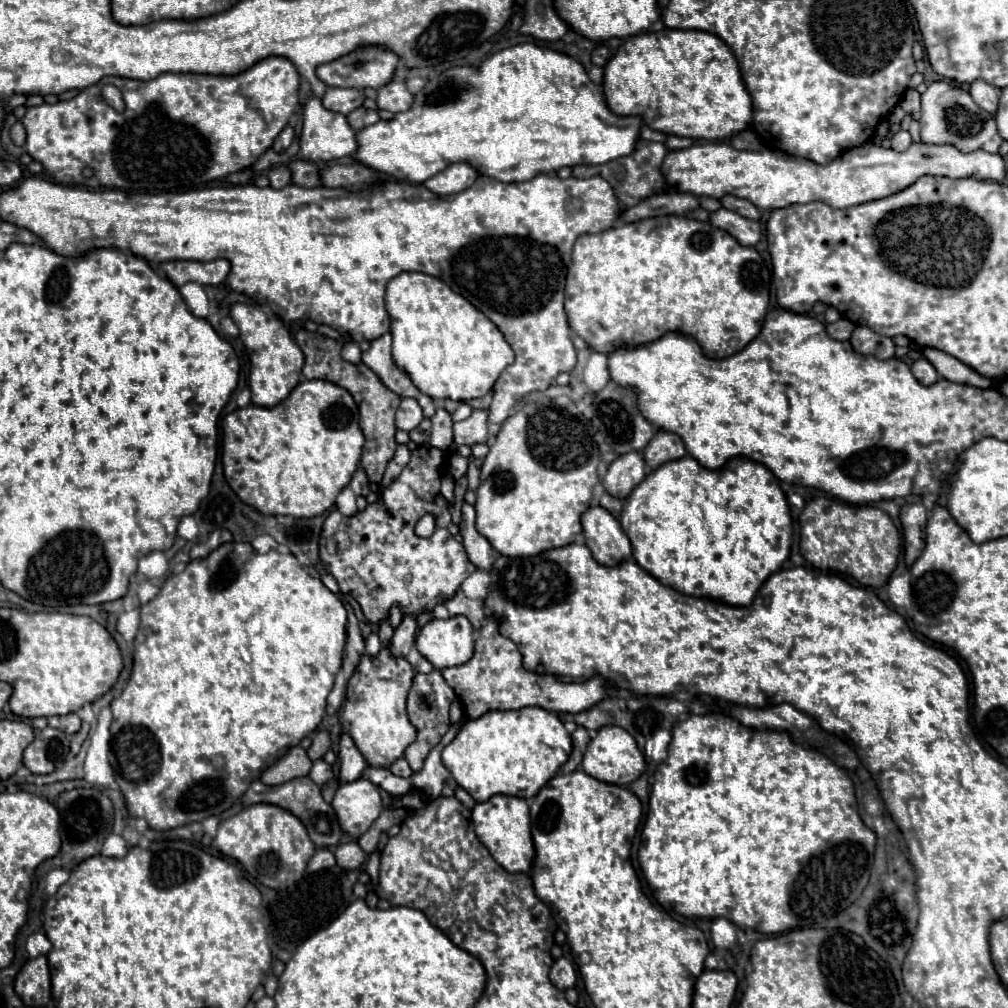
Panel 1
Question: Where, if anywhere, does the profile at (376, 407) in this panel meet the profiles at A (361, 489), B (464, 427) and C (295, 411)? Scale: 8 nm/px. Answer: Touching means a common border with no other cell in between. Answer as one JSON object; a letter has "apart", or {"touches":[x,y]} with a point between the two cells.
{"A":{"touches":[365,474]},"B":"apart","C":{"touches":[355,403]}}

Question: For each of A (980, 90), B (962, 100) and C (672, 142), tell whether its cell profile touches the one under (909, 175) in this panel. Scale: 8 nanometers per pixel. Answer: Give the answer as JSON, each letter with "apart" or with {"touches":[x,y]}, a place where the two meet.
{"A":"apart","B":{"touches":[957,146]},"C":{"touches":[685,148]}}

